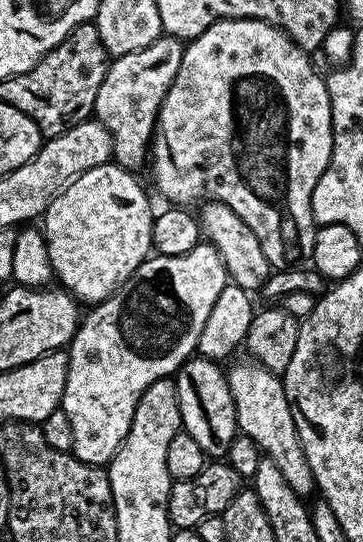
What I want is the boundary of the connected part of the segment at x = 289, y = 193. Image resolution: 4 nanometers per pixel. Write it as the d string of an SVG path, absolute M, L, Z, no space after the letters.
M218 19L205 33L190 40L183 48L181 69L177 69L177 77L169 85L169 93L165 93L165 101L159 110L159 121L155 124L155 134L151 136L149 148L149 168L155 178L155 187L171 205L191 205L200 201L224 203L253 229L253 237L261 241L261 249L265 249L265 257L272 268L279 269L284 265L294 264L302 257L310 256L313 249L313 237L317 226L311 208L311 194L317 189L317 181L321 181L321 173L329 165L329 157L333 149L331 131L331 102L324 76L315 72L311 64L312 56L298 47L290 37L280 29L260 19Z

